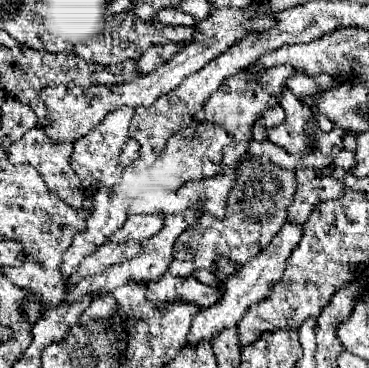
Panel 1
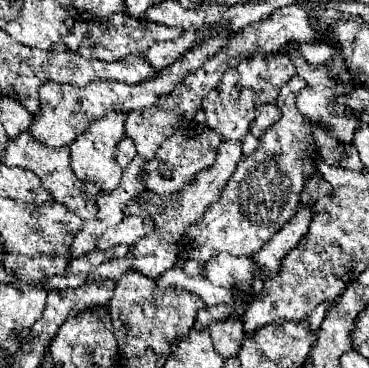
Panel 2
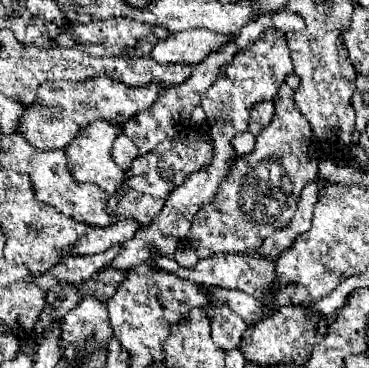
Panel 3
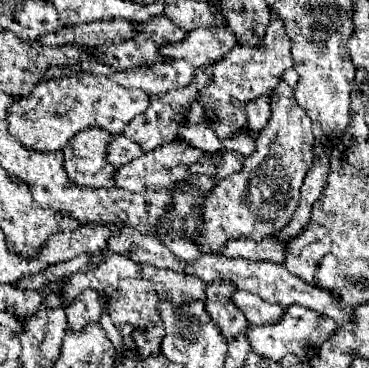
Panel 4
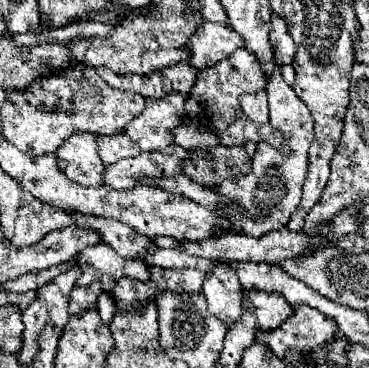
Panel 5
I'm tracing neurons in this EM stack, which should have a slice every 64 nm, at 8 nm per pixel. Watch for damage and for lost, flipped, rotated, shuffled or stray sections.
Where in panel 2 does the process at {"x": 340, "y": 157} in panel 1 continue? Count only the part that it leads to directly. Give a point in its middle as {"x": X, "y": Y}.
{"x": 350, "y": 159}

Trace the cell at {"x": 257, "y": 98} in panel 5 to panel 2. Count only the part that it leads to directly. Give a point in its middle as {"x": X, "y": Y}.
{"x": 266, "y": 116}

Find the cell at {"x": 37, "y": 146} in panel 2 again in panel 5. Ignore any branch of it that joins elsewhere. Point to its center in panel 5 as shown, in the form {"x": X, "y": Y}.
{"x": 155, "y": 214}

